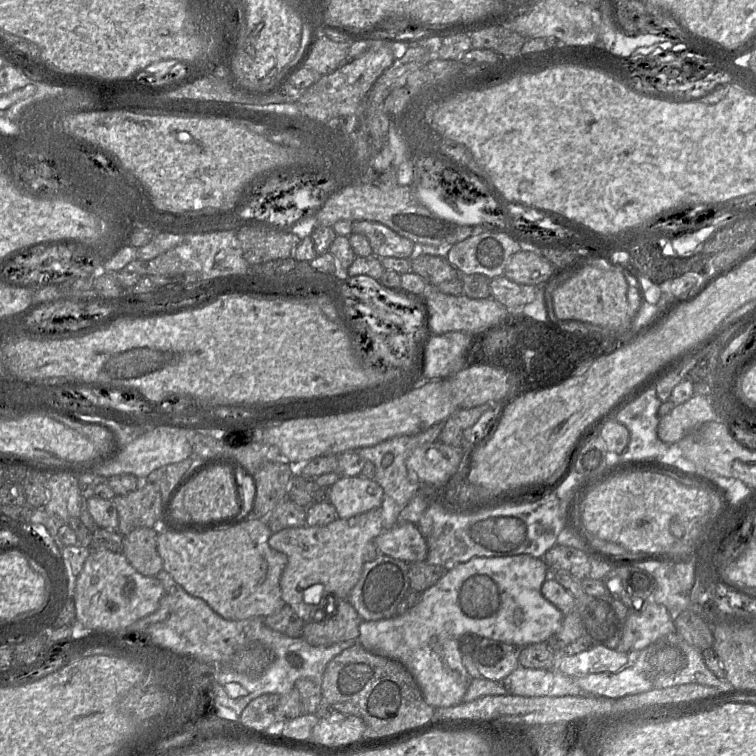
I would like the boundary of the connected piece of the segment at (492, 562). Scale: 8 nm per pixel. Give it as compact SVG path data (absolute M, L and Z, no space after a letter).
M528 554L505 557L473 557L457 564L436 584L421 594L417 605L400 616L376 621L362 621L358 643L372 654L384 656L402 664L415 679L425 701L434 708L446 708L463 702L470 678L462 663L460 639L465 634L524 647L546 642L562 626L564 615L542 593L542 584L549 578L549 568L543 559Z

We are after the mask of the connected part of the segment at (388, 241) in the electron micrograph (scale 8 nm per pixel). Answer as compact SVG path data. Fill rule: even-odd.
M353 221L351 233L361 234L369 241L373 255L384 258L410 258L414 242L389 227L372 221Z

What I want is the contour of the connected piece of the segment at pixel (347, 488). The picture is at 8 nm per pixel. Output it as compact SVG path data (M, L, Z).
M340 476L329 488L329 503L334 506L338 518L350 518L379 507L384 499L382 487L374 480L363 476Z

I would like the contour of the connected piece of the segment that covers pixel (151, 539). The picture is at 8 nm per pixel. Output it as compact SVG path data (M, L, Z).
M158 527L136 528L123 536L123 554L140 574L156 576L163 570L163 560L157 552Z

